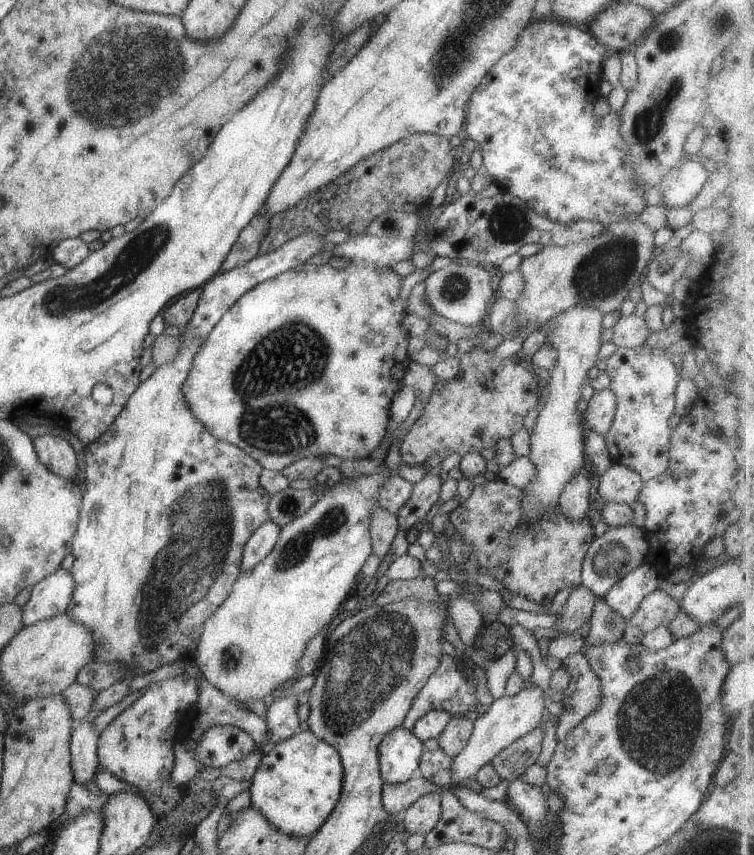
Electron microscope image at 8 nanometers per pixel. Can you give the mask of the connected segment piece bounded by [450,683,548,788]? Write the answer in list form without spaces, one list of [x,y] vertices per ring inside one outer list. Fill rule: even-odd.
[[[532,684],[526,686],[513,697],[502,697],[494,700],[488,710],[480,717],[474,716],[472,734],[466,746],[453,758],[450,765],[452,773],[451,786],[457,788],[466,781],[472,781],[478,771],[497,757],[506,747],[509,747],[522,738],[525,734],[532,732],[540,726],[542,715],[546,712],[545,704],[548,693],[540,688],[531,688]]]

